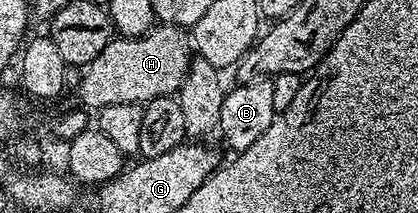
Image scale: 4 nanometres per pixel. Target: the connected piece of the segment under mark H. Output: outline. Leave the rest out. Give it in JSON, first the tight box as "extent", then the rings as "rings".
{"extent":[80,23,191,111],"rings":[[[157,23],[143,37],[114,36],[98,57],[81,69],[80,104],[100,111],[112,105],[141,105],[156,97],[176,94],[190,60],[191,41],[184,28]]]}

